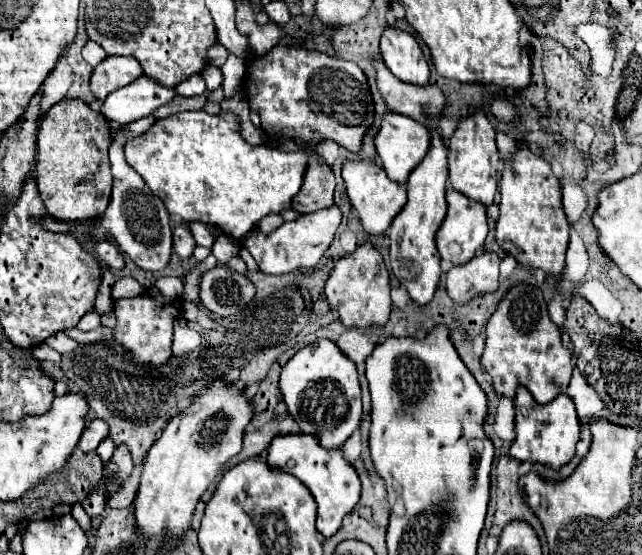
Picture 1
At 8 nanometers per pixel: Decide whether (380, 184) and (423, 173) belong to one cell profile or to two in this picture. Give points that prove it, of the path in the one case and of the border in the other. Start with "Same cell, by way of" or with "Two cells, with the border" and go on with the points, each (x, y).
Two cells, with the border (386, 234), (392, 220), (407, 202), (405, 185)

